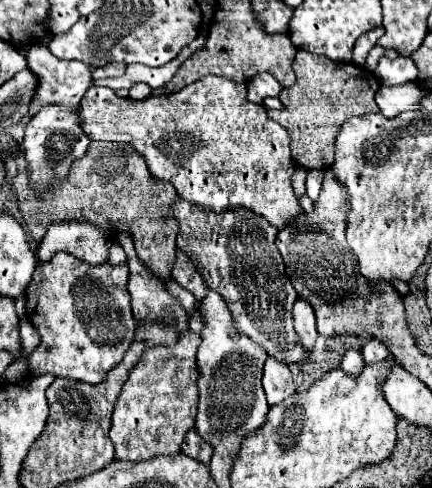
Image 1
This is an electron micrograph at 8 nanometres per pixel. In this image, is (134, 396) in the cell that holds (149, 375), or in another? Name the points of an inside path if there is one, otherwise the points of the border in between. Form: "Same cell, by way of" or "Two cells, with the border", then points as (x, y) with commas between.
Same cell, by way of (144, 387)

